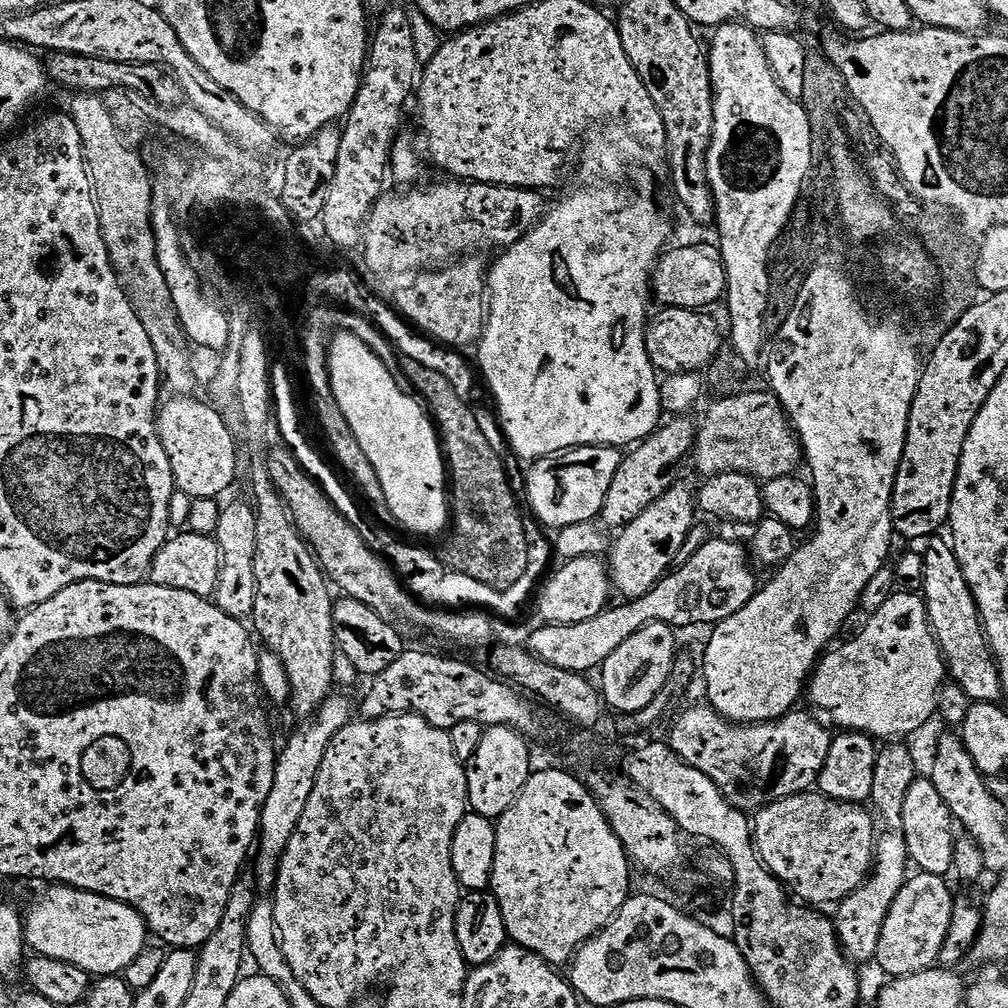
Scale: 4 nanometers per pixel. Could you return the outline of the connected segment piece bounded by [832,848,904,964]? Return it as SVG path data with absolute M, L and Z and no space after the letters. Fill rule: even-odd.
M884 848L877 851L876 863L873 872L855 888L844 900L840 901L835 909L836 916L833 924L836 928L836 937L840 947L849 961L854 964L868 962L876 956L877 946L881 934L881 926L885 922L885 915L893 898L900 893L903 884L903 875L896 874L895 862L891 852ZM878 862L877 866L876 863Z

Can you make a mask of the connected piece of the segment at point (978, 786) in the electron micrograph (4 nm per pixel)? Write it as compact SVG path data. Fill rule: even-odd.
M950 734L941 735L938 742L938 750L932 757L932 775L930 777L933 786L938 790L938 794L948 804L953 817L960 820L976 835L977 845L981 849L991 845L993 842L999 842L1006 829L1001 825L1001 811L997 804L984 794L984 789L988 786L985 777L976 768L976 763L972 756L967 752L963 739L959 735Z

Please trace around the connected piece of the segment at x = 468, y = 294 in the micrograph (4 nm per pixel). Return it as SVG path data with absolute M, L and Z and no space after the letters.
M462 260L460 263L457 263L457 266L454 266L452 268L448 268L440 272L428 272L428 273L427 272L428 271L419 273L415 277L415 279L417 278L415 286L412 286L410 288L402 288L395 292L394 301L392 301L392 304L393 307L397 310L398 314L401 317L404 317L407 321L411 322L411 320L413 320L413 322L416 323L418 327L425 328L426 331L424 332L427 333L429 337L435 338L437 341L439 341L441 345L456 346L454 344L468 344L471 342L471 340L472 343L479 341L480 334L482 331L482 321L485 319L486 312L484 309L483 299L481 298L480 300L479 298L480 288L483 289L484 286L484 272L478 267L478 262L470 262L470 264L468 264L467 262Z

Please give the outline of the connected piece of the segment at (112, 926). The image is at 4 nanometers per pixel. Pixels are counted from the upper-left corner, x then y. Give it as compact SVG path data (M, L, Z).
M81 888L75 892L52 892L52 896L48 896L48 904L40 904L40 908L36 908L36 916L32 916L32 928L23 928L23 939L27 947L32 947L31 951L35 955L70 963L92 978L123 973L123 968L130 967L143 954L144 939L149 939L150 932L144 917L130 904L108 900L94 893L80 896L81 893Z

